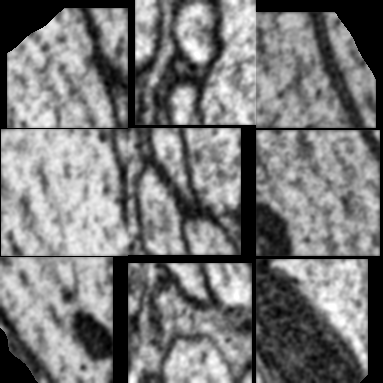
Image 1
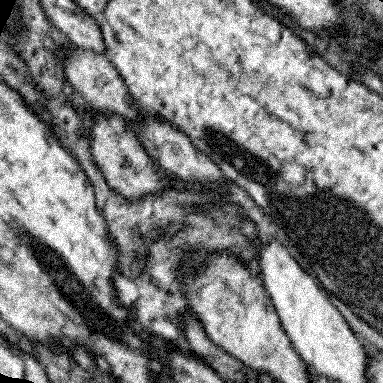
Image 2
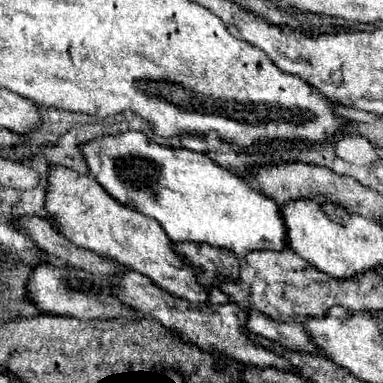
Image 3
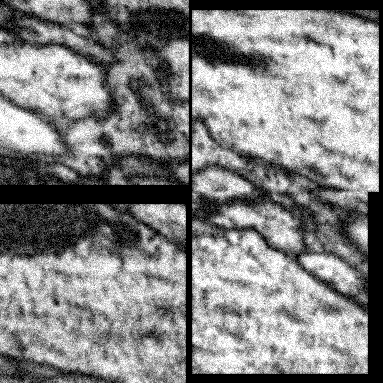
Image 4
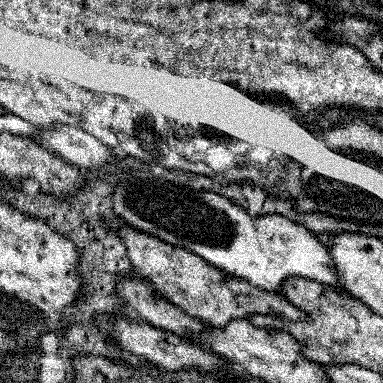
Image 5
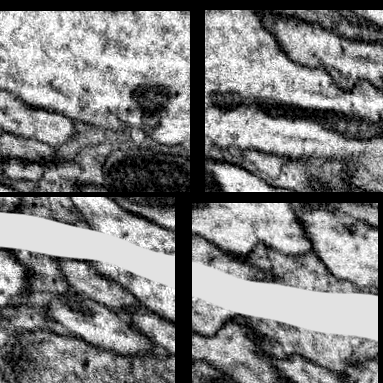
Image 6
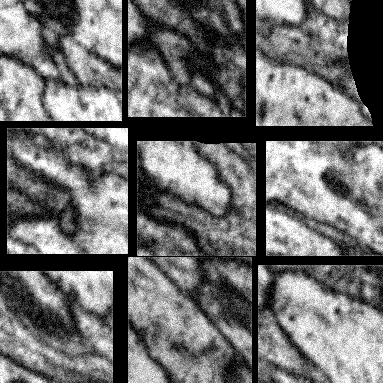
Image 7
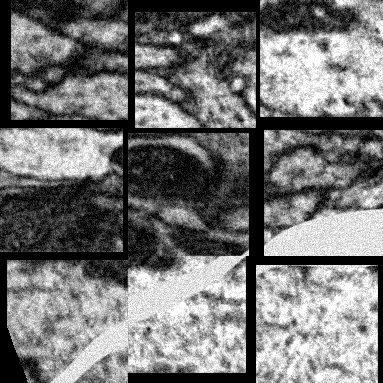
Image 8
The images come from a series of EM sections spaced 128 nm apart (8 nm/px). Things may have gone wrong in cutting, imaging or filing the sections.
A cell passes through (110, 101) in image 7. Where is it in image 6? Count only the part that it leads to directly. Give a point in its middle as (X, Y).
(355, 252)

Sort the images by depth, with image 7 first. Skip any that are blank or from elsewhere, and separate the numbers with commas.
7, 3, 6, 5, 8, 2, 4, 1

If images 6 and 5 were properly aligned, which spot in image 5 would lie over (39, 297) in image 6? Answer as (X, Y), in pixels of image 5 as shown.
(52, 301)

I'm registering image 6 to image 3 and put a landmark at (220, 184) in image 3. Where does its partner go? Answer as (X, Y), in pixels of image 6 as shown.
(233, 176)

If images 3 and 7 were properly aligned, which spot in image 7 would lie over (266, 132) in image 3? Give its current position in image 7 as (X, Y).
(86, 368)

